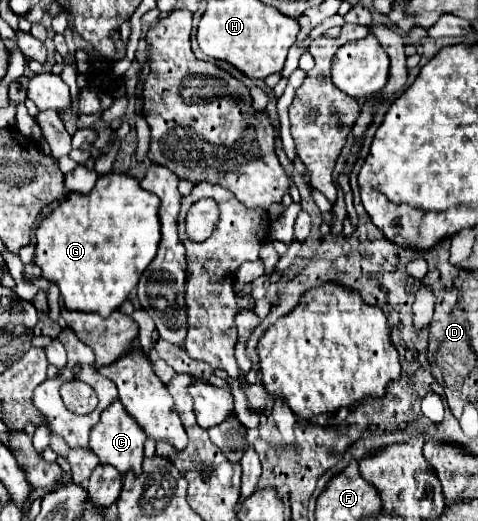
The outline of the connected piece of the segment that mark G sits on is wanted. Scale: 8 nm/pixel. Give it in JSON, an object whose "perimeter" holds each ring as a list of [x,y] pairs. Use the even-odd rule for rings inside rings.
{"perimeter":[[[125,173],[101,175],[91,193],[69,193],[37,227],[37,251],[35,263],[41,267],[41,275],[59,285],[61,297],[69,311],[87,311],[107,317],[115,311],[139,283],[141,273],[153,261],[159,247],[159,197],[147,193],[137,177]]]}

